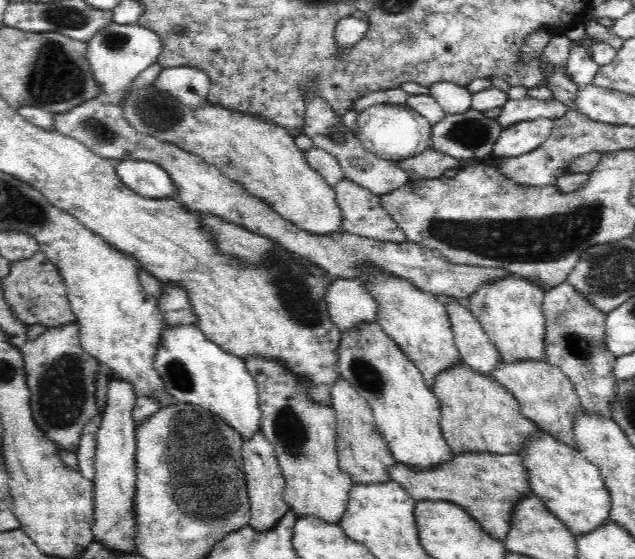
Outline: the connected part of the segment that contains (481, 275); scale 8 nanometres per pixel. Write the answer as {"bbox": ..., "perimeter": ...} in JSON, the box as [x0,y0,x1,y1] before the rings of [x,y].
{"bbox":[54,98,507,299],"perimeter":[[[98,98],[87,100],[65,113],[55,114],[54,127],[60,134],[80,141],[95,155],[104,159],[152,161],[171,176],[175,184],[173,195],[189,209],[217,216],[227,223],[235,223],[257,235],[274,240],[286,251],[304,258],[328,275],[335,275],[337,278],[354,279],[357,277],[357,265],[370,263],[378,265],[392,275],[409,279],[419,289],[435,296],[462,299],[469,298],[469,295],[475,293],[485,281],[491,281],[493,277],[503,277],[507,273],[507,270],[501,268],[453,264],[439,252],[425,250],[409,241],[384,242],[349,232],[313,235],[303,231],[293,226],[289,220],[283,219],[263,200],[249,193],[243,185],[230,180],[221,174],[217,167],[209,165],[198,155],[185,151],[174,143],[161,141],[152,135],[137,131],[127,121],[120,104],[104,103]]]}

